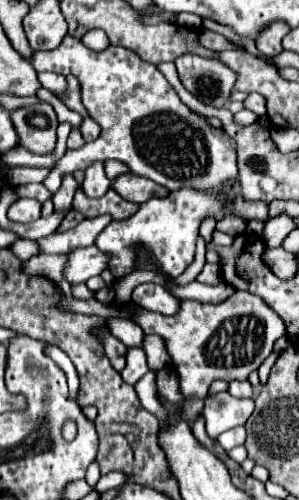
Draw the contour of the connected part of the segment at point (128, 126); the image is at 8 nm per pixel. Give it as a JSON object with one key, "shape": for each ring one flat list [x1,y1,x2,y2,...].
{"shape":[[65,36,59,48,51,52,35,52,31,58,31,64,37,72,57,72,63,76,73,74,81,84,81,96,89,116,101,126,101,134,95,142,89,142,77,150,67,150,65,156,57,160,55,168,43,182,51,192,57,192,57,188,61,186,61,174,85,170,89,168,89,164,103,162,107,158,125,162,131,174,149,178,171,192,183,186,191,186,195,190,205,190,205,192,219,192,227,180,237,178,235,140,225,130,213,128,205,116,191,112,181,102,173,86,165,80,165,76,153,64,141,60,133,50,125,50,121,46,109,46,103,52,95,52,95,50,89,50,81,40]]}

